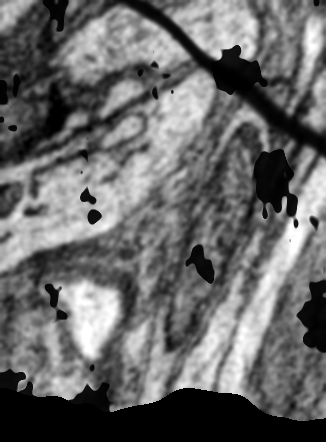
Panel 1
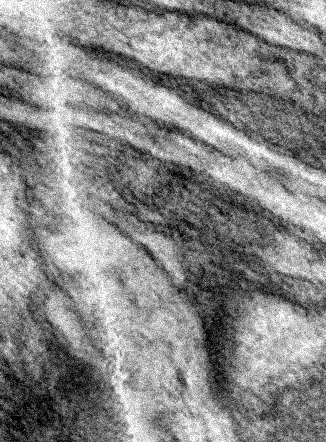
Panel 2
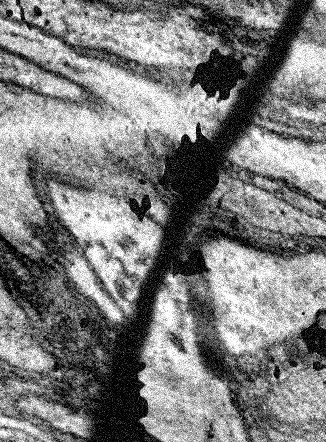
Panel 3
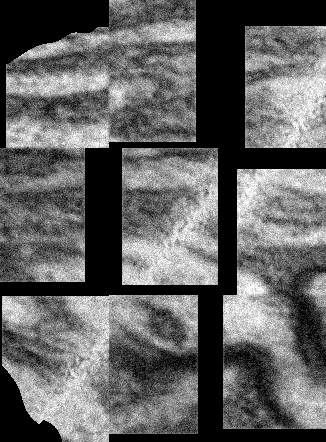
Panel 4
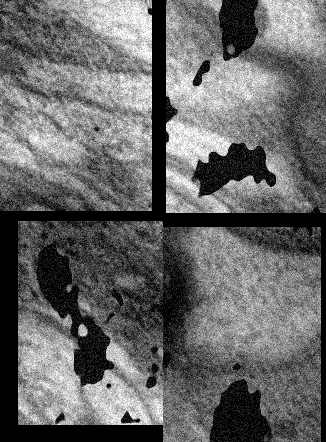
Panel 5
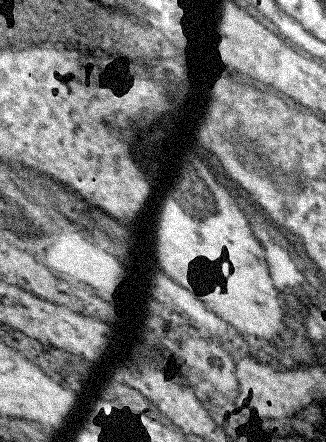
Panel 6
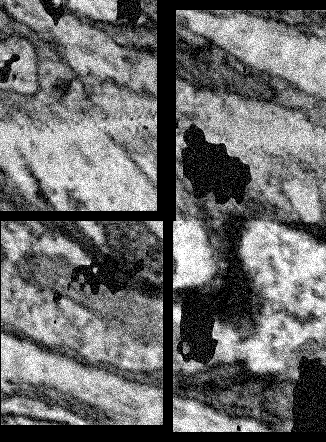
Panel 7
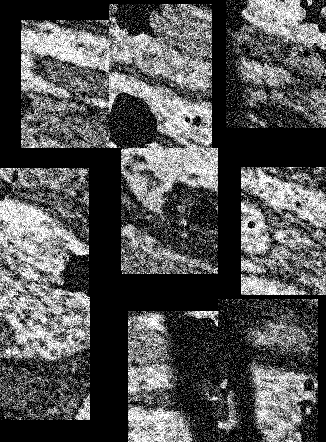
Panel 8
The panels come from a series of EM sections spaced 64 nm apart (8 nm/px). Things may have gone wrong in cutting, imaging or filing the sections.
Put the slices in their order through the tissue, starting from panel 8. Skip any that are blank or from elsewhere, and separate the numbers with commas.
8, 7, 6, 5, 4, 3, 2, 1

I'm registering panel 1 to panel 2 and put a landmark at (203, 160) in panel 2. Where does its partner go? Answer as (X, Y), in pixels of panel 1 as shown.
(267, 223)

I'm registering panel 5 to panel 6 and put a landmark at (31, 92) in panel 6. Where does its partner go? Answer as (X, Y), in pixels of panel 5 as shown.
(285, 318)

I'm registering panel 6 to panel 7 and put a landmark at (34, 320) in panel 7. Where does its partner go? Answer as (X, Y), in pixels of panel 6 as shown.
(322, 143)

